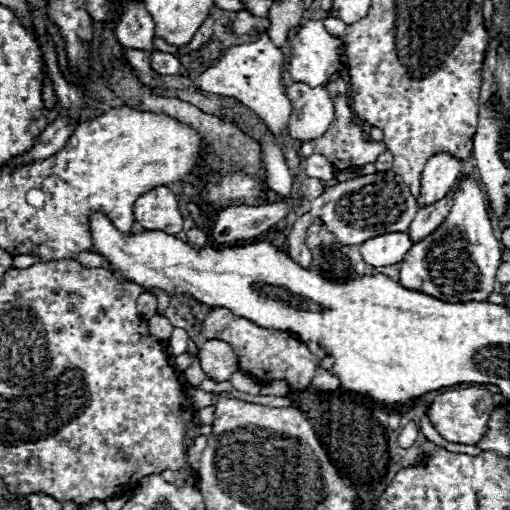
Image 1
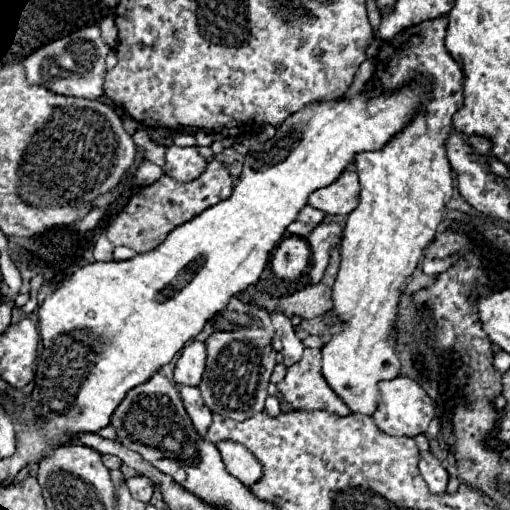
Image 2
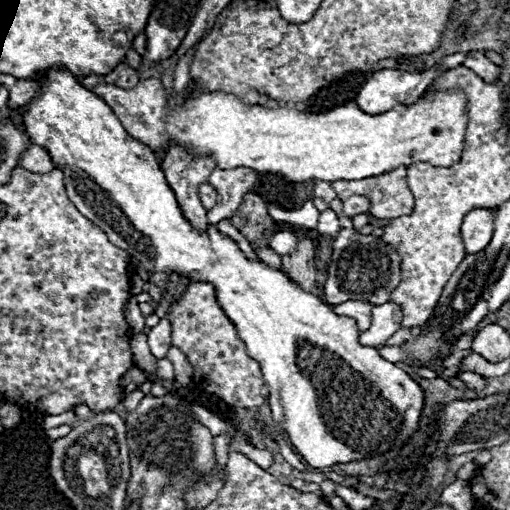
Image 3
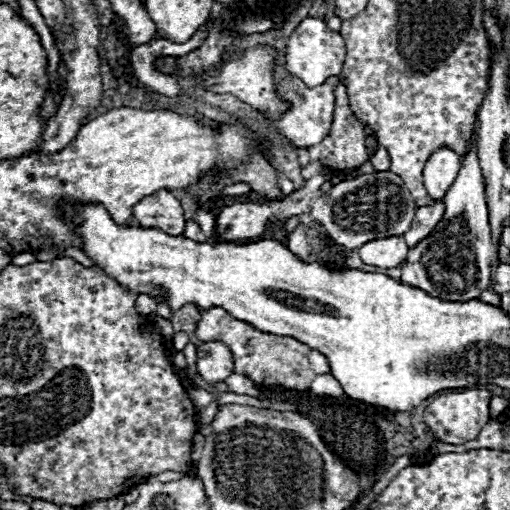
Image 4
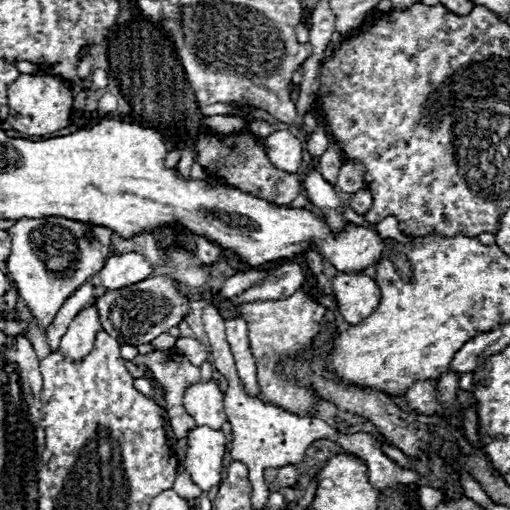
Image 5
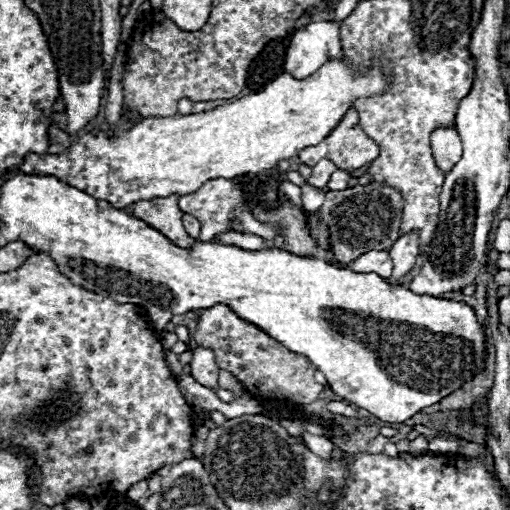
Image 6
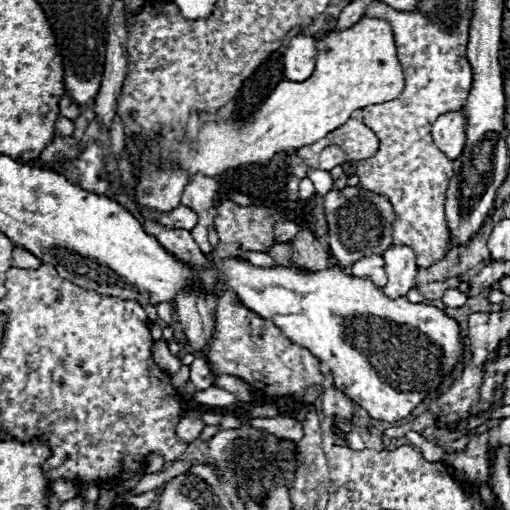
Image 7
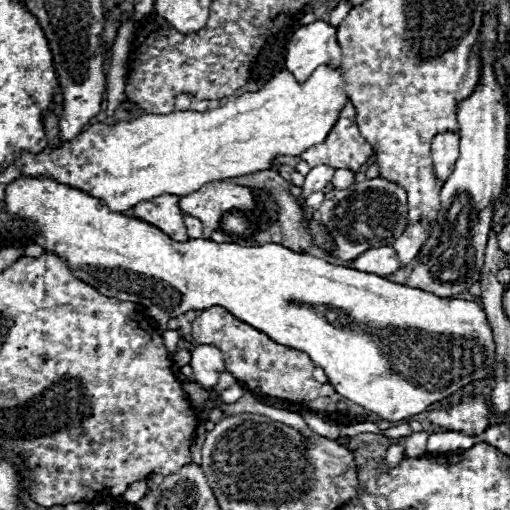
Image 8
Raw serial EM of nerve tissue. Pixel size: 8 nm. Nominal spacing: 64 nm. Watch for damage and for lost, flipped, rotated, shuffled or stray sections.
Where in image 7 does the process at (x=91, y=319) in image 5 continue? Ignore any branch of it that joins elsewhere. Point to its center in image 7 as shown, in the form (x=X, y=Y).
(x=448, y=133)

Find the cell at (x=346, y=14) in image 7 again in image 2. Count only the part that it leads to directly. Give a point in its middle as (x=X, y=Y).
(x=404, y=407)

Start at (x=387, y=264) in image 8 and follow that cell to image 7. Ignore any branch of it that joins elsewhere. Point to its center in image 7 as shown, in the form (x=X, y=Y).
(x=375, y=268)

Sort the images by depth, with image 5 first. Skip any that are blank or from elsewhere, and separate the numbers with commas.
5, 1, 4, 2, 8, 6, 3, 7

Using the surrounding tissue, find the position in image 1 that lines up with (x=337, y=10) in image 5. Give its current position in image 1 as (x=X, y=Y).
(x=162, y=496)

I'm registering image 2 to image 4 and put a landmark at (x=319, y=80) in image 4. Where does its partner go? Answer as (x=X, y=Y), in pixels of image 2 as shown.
(x=375, y=398)

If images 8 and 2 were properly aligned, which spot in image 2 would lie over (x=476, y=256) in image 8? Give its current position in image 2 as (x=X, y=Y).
(x=144, y=446)

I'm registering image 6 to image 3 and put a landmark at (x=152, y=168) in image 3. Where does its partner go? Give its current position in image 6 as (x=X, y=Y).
(x=125, y=218)

